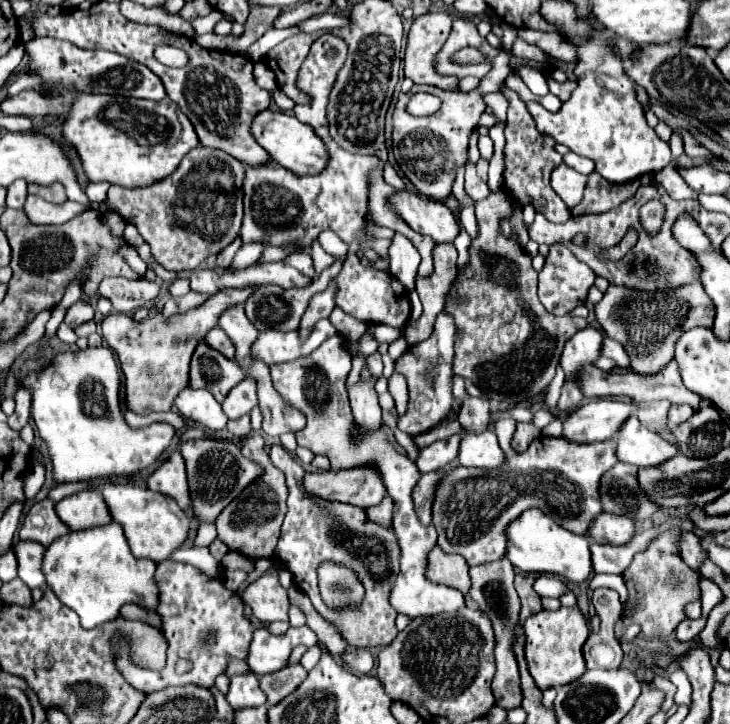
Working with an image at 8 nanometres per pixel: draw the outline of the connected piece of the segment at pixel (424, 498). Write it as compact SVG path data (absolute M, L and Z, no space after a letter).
M432 472L432 474L424 474L422 480L418 482L416 490L414 490L414 502L416 502L416 512L422 524L430 524L430 516L432 516L432 494L436 492L436 486L442 482L444 472Z

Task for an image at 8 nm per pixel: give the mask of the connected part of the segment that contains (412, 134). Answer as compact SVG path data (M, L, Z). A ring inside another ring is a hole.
M502 24L504 36L502 36L502 46L504 52L500 52L491 62L490 72L482 78L480 86L474 88L472 92L448 92L440 90L436 86L412 86L408 92L402 92L396 108L394 108L394 132L392 132L392 148L396 162L404 176L428 198L434 200L444 200L452 194L452 184L456 178L456 170L466 164L468 160L468 140L472 136L474 126L478 124L482 112L486 110L486 104L482 100L484 94L500 90L507 76L510 74L508 68L508 52L512 48L512 42L516 40L516 30L508 24ZM416 92L430 92L442 100L442 106L436 114L432 116L412 116L406 112L406 104L412 94Z

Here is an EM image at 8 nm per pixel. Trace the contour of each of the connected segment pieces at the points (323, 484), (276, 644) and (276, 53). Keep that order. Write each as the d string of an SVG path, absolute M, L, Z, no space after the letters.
M354 468L342 472L310 472L304 476L304 486L310 494L326 500L346 502L354 506L376 506L386 490L374 468Z
M306 624L300 628L290 628L284 636L274 636L260 626L252 636L246 664L258 676L282 670L288 662L292 648L298 644L304 644L304 646L318 644L316 634Z
M316 32L316 34L298 34L298 36L292 36L284 42L280 42L276 48L272 48L264 62L266 66L270 66L270 70L276 74L276 82L278 86L292 98L294 90L296 88L296 74L304 62L304 58L308 56L308 50L310 50L310 44L320 36L322 32Z

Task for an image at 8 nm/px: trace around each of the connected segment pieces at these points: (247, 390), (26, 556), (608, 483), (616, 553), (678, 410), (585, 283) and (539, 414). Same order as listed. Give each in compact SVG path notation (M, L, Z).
M246 378L236 388L230 390L226 400L222 402L222 410L230 420L236 420L244 414L250 414L250 410L258 406L258 394L256 394L256 380Z
M20 540L14 546L14 552L18 556L18 576L28 584L28 588L46 586L44 572L40 570L44 550L46 548L40 546L40 542L32 542L32 540Z
M618 462L612 470L608 470L602 476L600 482L602 492L602 506L604 512L628 516L632 520L646 520L650 518L660 506L646 498L644 492L640 492L638 484L638 468L630 464Z
M668 521L646 532L638 532L634 536L632 542L624 544L624 546L612 546L612 544L598 544L598 542L590 542L590 552L592 552L592 564L594 564L594 572L608 572L608 574L622 574L630 562L632 556L638 550L644 550L648 546L648 542L653 540L660 532L673 527L680 527L685 531L693 531L695 525L692 521Z
M674 404L674 406L670 408L670 424L672 424L672 426L678 426L678 424L686 422L692 414L694 414L694 408L692 408L692 406L688 406L688 404L676 406L676 404Z
M550 246L550 254L546 256L546 266L540 272L540 284L538 284L538 296L544 308L554 316L564 316L572 312L576 306L586 302L588 290L594 284L596 274L590 266L580 262L566 246Z
M540 408L540 410L536 410L534 412L534 418L532 418L532 424L538 428L538 430L542 430L546 424L550 424L554 420L554 416L550 414L550 410L548 408Z

